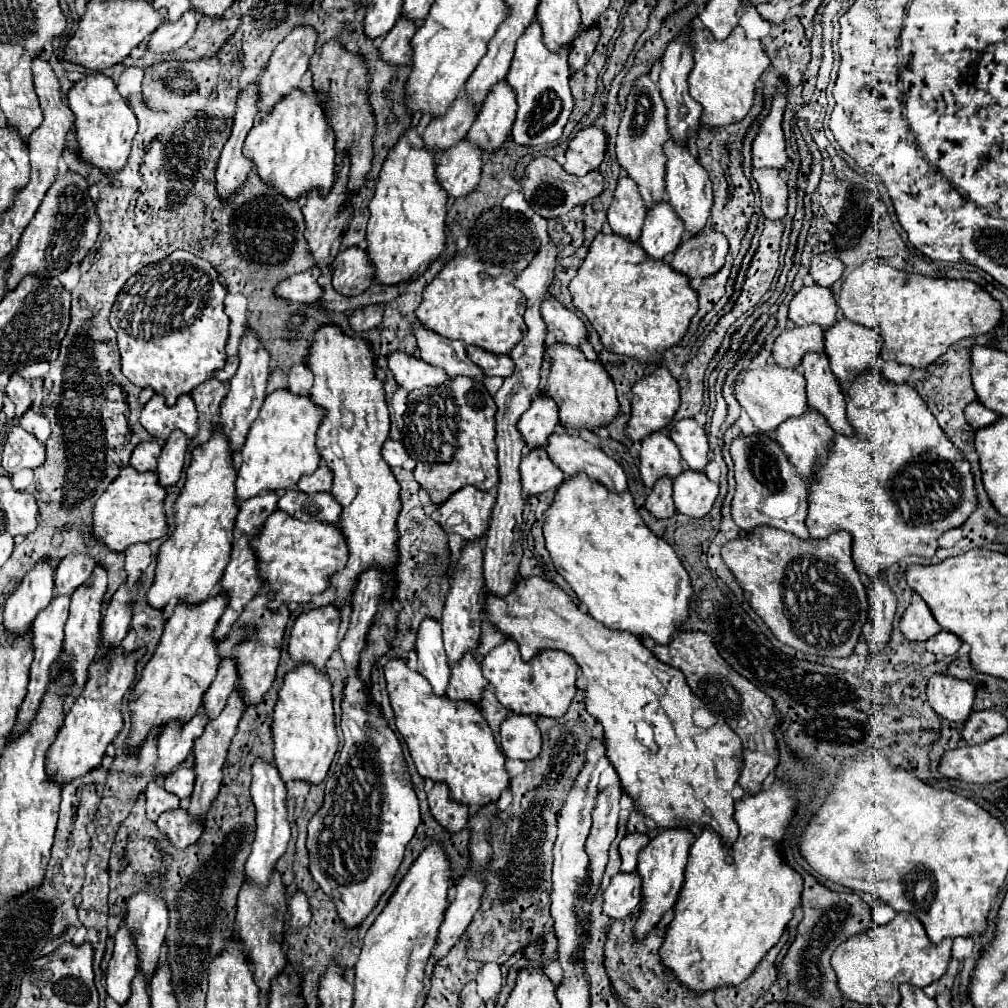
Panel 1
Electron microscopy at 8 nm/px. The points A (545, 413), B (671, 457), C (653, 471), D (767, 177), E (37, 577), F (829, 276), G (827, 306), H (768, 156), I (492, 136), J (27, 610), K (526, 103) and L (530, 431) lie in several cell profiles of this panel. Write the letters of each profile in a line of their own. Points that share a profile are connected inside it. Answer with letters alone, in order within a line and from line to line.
A L
B C
D
E J
F
G
H
I
K

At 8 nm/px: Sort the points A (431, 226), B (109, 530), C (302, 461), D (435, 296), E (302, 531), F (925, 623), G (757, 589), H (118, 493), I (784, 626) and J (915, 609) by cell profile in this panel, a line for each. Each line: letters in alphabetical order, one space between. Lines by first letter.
A
B H
C
D
E
F J
G I

